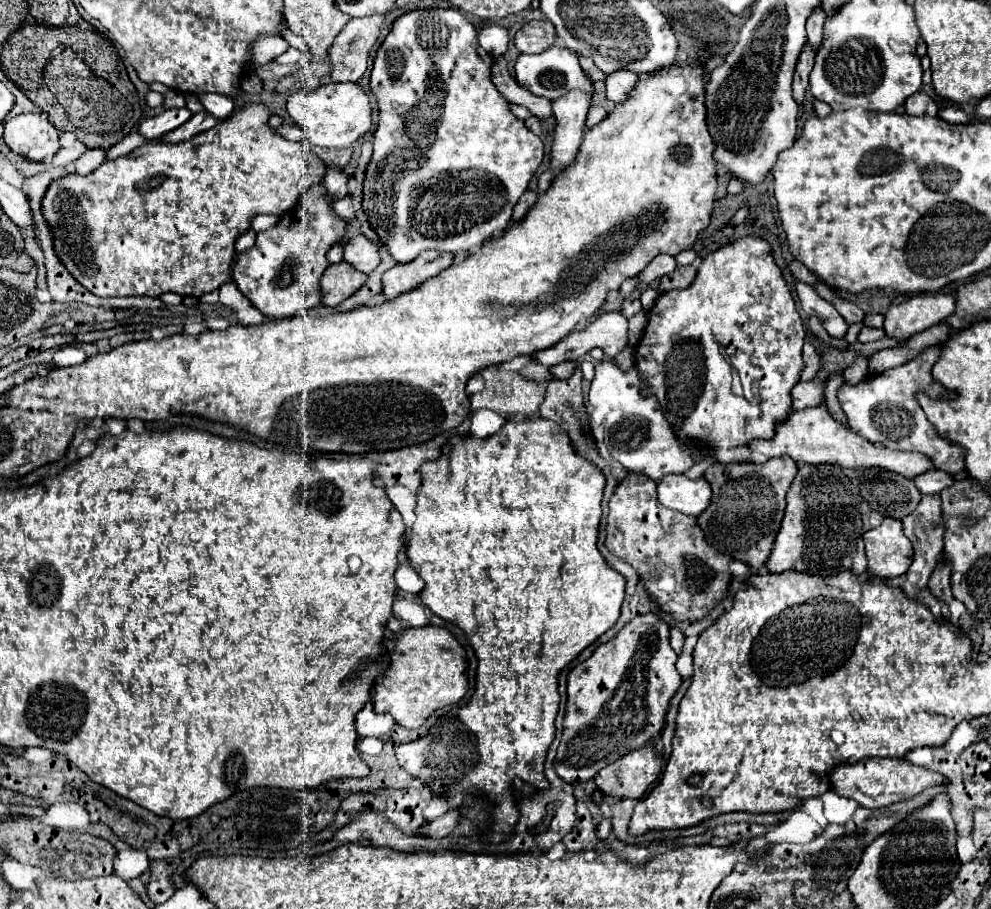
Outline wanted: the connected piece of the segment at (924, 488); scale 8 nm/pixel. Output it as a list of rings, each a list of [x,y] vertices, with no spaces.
[[[939,469],[927,471],[927,473],[919,475],[919,477],[915,477],[915,485],[917,485],[917,489],[921,493],[939,493],[945,487],[951,487],[953,481],[955,479],[951,475],[947,475],[945,471],[939,471]]]

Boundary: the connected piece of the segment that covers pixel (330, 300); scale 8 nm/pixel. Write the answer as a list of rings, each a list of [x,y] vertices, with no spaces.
[[[333,263],[325,269],[321,277],[321,291],[323,299],[321,305],[337,305],[339,301],[345,301],[351,297],[363,283],[367,283],[367,275],[355,271],[349,263]]]

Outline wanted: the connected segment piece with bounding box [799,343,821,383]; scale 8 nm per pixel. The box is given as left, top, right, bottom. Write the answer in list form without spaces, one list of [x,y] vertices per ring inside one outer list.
[[[805,343],[805,347],[803,347],[803,361],[805,361],[805,367],[803,367],[803,371],[801,371],[801,379],[799,381],[811,381],[815,375],[817,375],[817,371],[821,369],[821,363],[819,363],[819,355],[815,353],[815,349],[813,349],[813,345],[811,343]]]

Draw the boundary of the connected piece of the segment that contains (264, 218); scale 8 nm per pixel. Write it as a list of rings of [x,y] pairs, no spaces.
[[[255,215],[255,217],[251,219],[251,227],[253,227],[255,231],[263,231],[263,229],[273,227],[277,221],[279,221],[277,215]]]

